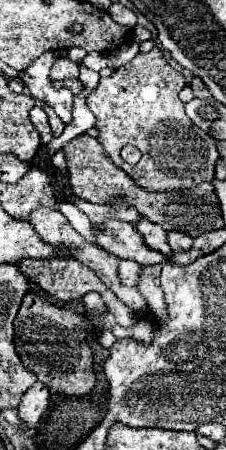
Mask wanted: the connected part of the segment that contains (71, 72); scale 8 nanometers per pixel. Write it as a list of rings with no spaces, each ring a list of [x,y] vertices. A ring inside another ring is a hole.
[[[59,57],[53,67],[51,67],[51,73],[49,73],[49,79],[51,81],[61,81],[61,79],[75,79],[79,77],[79,65],[65,59],[65,57]]]

